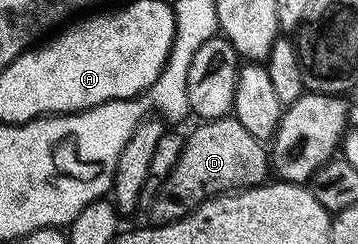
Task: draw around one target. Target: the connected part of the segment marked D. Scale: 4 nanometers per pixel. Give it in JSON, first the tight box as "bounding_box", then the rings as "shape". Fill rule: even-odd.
{"bounding_box":[150,117,269,224],"shape":[[[225,117],[200,121],[197,124],[192,132],[187,132],[184,148],[174,165],[174,169],[170,169],[170,173],[156,191],[156,200],[150,205],[153,224],[173,223],[189,215],[205,199],[212,199],[216,195],[245,191],[248,187],[260,187],[263,183],[269,182],[269,148],[261,140],[254,138],[239,121],[234,117]]]}

